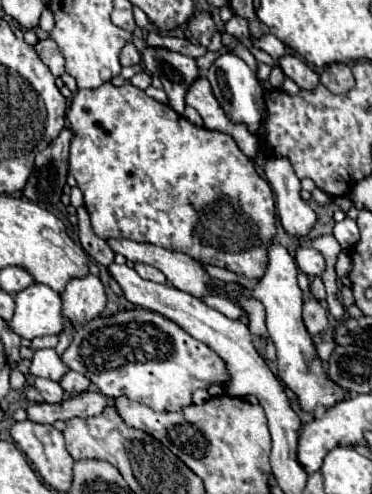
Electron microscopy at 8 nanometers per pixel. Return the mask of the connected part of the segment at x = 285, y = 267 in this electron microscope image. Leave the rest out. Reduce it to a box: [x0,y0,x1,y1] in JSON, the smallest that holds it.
[250,245,350,411]

